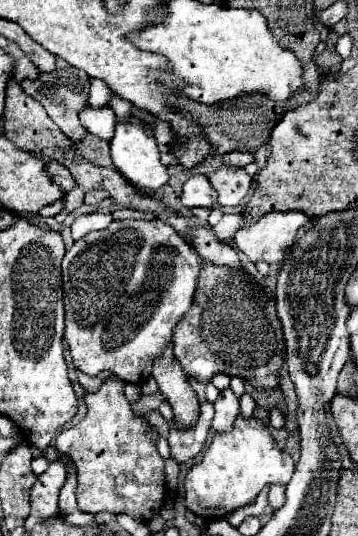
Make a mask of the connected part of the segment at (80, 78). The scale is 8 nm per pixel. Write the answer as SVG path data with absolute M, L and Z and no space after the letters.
M58 58L58 64L56 64L56 70L50 72L50 74L42 74L40 80L36 80L34 84L22 84L22 90L32 96L36 102L40 102L46 110L46 114L58 124L58 128L74 142L82 144L86 140L86 134L88 130L80 124L78 120L78 112L82 108L86 108L88 104L88 94L90 94L90 80L88 76L82 72L82 70L76 70L74 66L66 64L64 60Z

